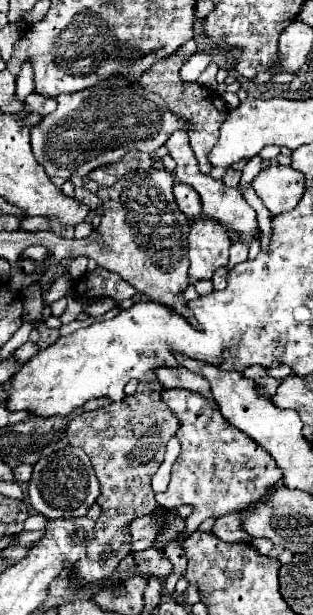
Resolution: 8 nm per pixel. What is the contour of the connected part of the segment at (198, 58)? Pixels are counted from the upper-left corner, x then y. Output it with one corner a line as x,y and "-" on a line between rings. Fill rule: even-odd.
194,54
182,68
180,68
180,78
186,80
186,82
194,82
202,72
204,68
212,62
210,56
206,54

